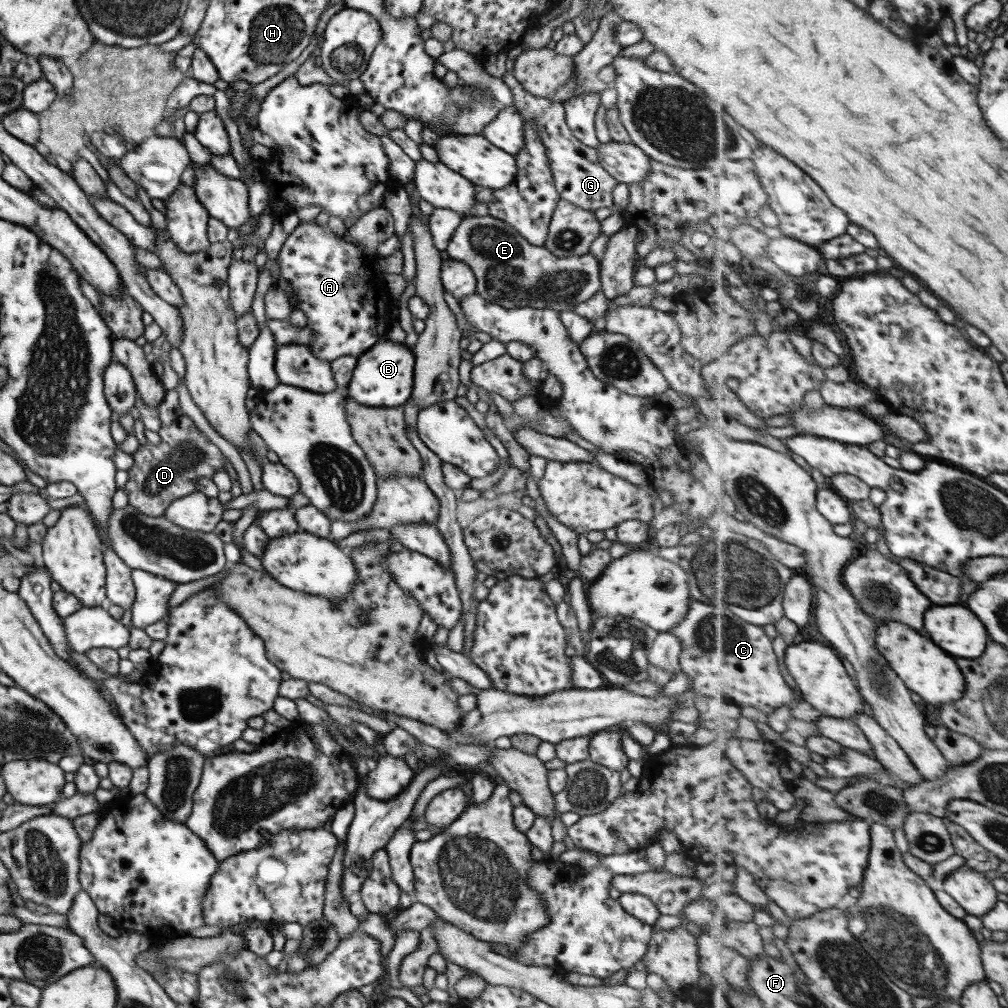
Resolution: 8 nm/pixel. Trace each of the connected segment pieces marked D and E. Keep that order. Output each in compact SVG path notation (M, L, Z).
M176 411L172 424L161 426L160 441L157 444L140 445L133 453L134 464L127 470L129 480L123 489L128 496L128 504L140 513L150 517L163 516L168 504L174 500L198 491L196 480L200 476L214 478L218 470L224 469L224 454L207 435L196 426L184 412Z
M492 216L465 217L452 233L448 241L447 253L449 258L468 264L477 279L476 294L479 294L502 308L551 308L556 312L574 310L576 305L592 298L601 290L601 262L592 253L577 257L572 255L566 258L554 256L545 246L532 246L524 236L518 234L516 228L492 218Z

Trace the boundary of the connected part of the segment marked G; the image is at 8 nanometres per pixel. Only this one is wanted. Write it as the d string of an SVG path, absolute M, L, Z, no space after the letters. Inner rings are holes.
M506 71L503 81L512 91L516 110L520 112L522 118L528 119L528 121L536 121L536 125L539 126L540 137L546 148L556 191L561 200L566 200L590 213L594 213L600 208L615 210L612 192L616 188L618 180L602 167L597 148L591 148L576 139L576 136L568 127L568 123L566 123L563 103L558 104L558 102L552 102L549 98L530 95L516 80L511 71Z

